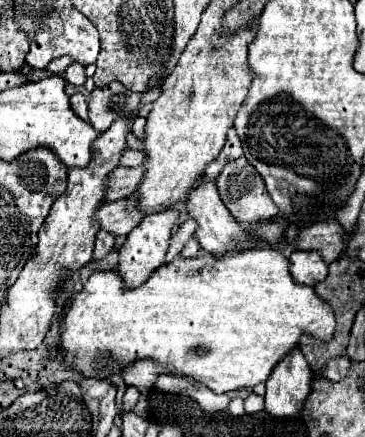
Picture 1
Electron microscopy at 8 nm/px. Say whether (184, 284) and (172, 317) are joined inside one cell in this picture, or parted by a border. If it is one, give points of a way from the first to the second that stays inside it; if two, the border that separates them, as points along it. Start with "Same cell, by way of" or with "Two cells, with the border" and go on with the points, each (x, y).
Same cell, by way of (172, 304)

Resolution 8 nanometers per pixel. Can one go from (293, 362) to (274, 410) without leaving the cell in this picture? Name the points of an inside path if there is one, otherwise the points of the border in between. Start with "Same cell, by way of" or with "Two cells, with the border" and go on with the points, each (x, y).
Same cell, by way of (294, 383), (283, 392)

